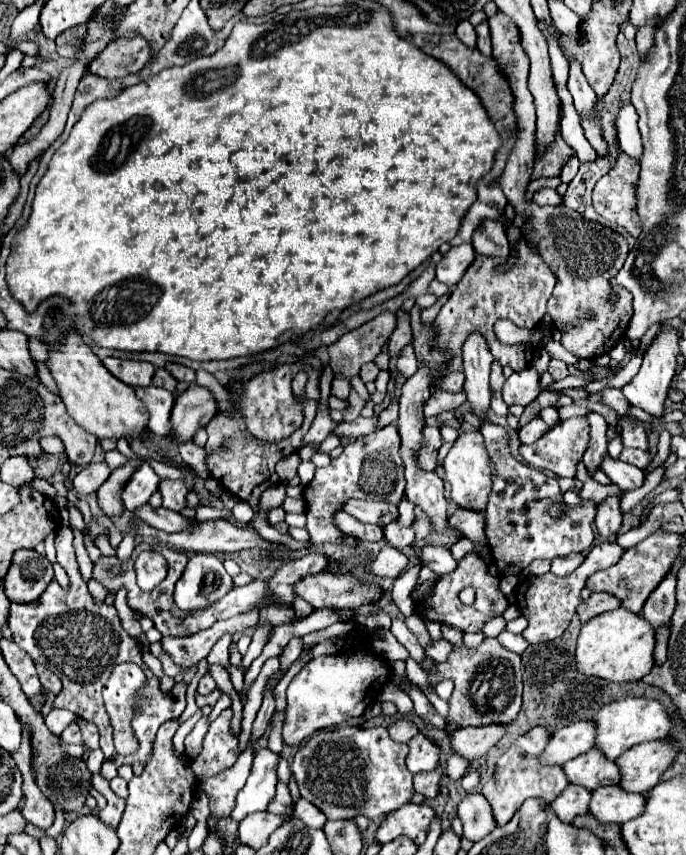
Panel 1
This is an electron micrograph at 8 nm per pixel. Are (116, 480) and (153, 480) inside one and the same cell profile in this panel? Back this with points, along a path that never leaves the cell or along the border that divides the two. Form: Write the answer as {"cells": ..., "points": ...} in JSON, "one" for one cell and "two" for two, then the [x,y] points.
{"cells":"two","points":[[125,509],[121,497],[124,484],[126,484],[128,478],[132,477],[134,470],[136,470],[136,468],[140,464],[144,463]]}

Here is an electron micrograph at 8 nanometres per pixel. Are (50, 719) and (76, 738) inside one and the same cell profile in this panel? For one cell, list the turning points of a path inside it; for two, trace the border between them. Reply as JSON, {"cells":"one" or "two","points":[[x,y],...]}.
{"cells":"two","points":[[61,738],[64,728],[66,728],[66,726],[68,726],[70,722],[77,721]]}

